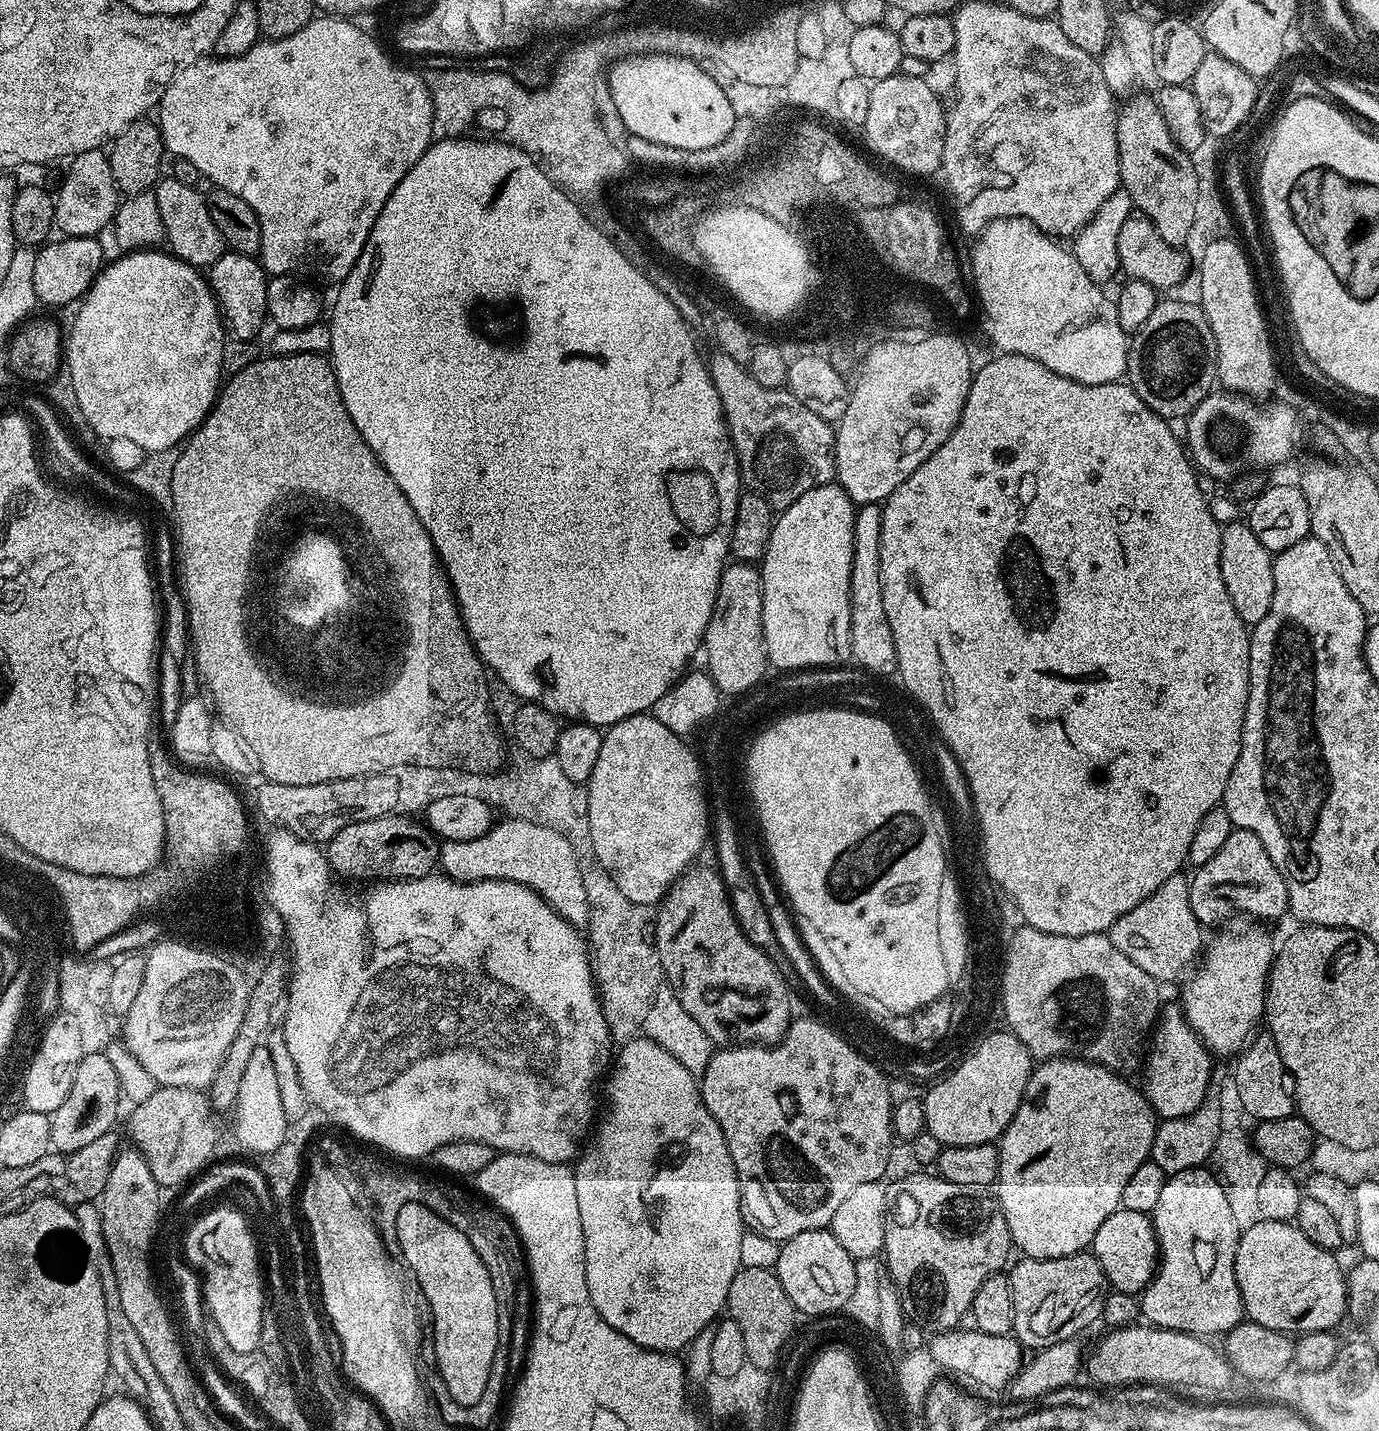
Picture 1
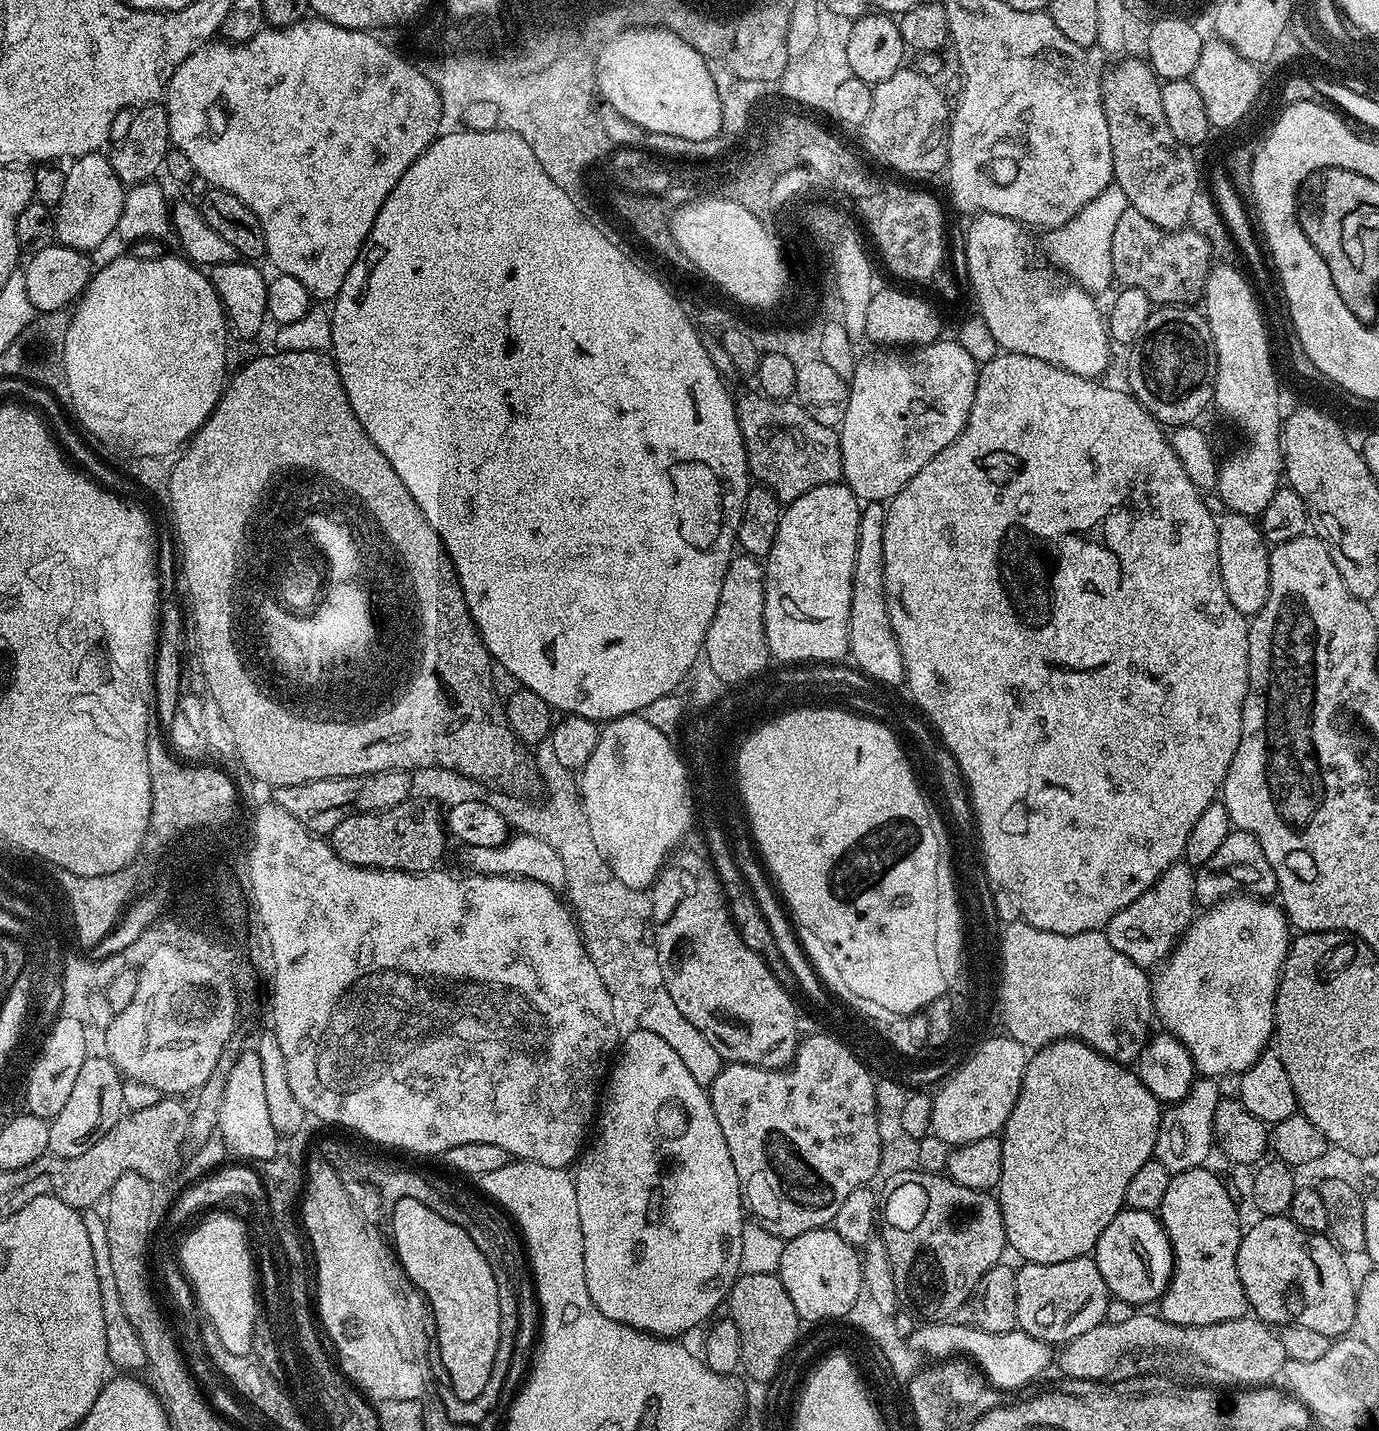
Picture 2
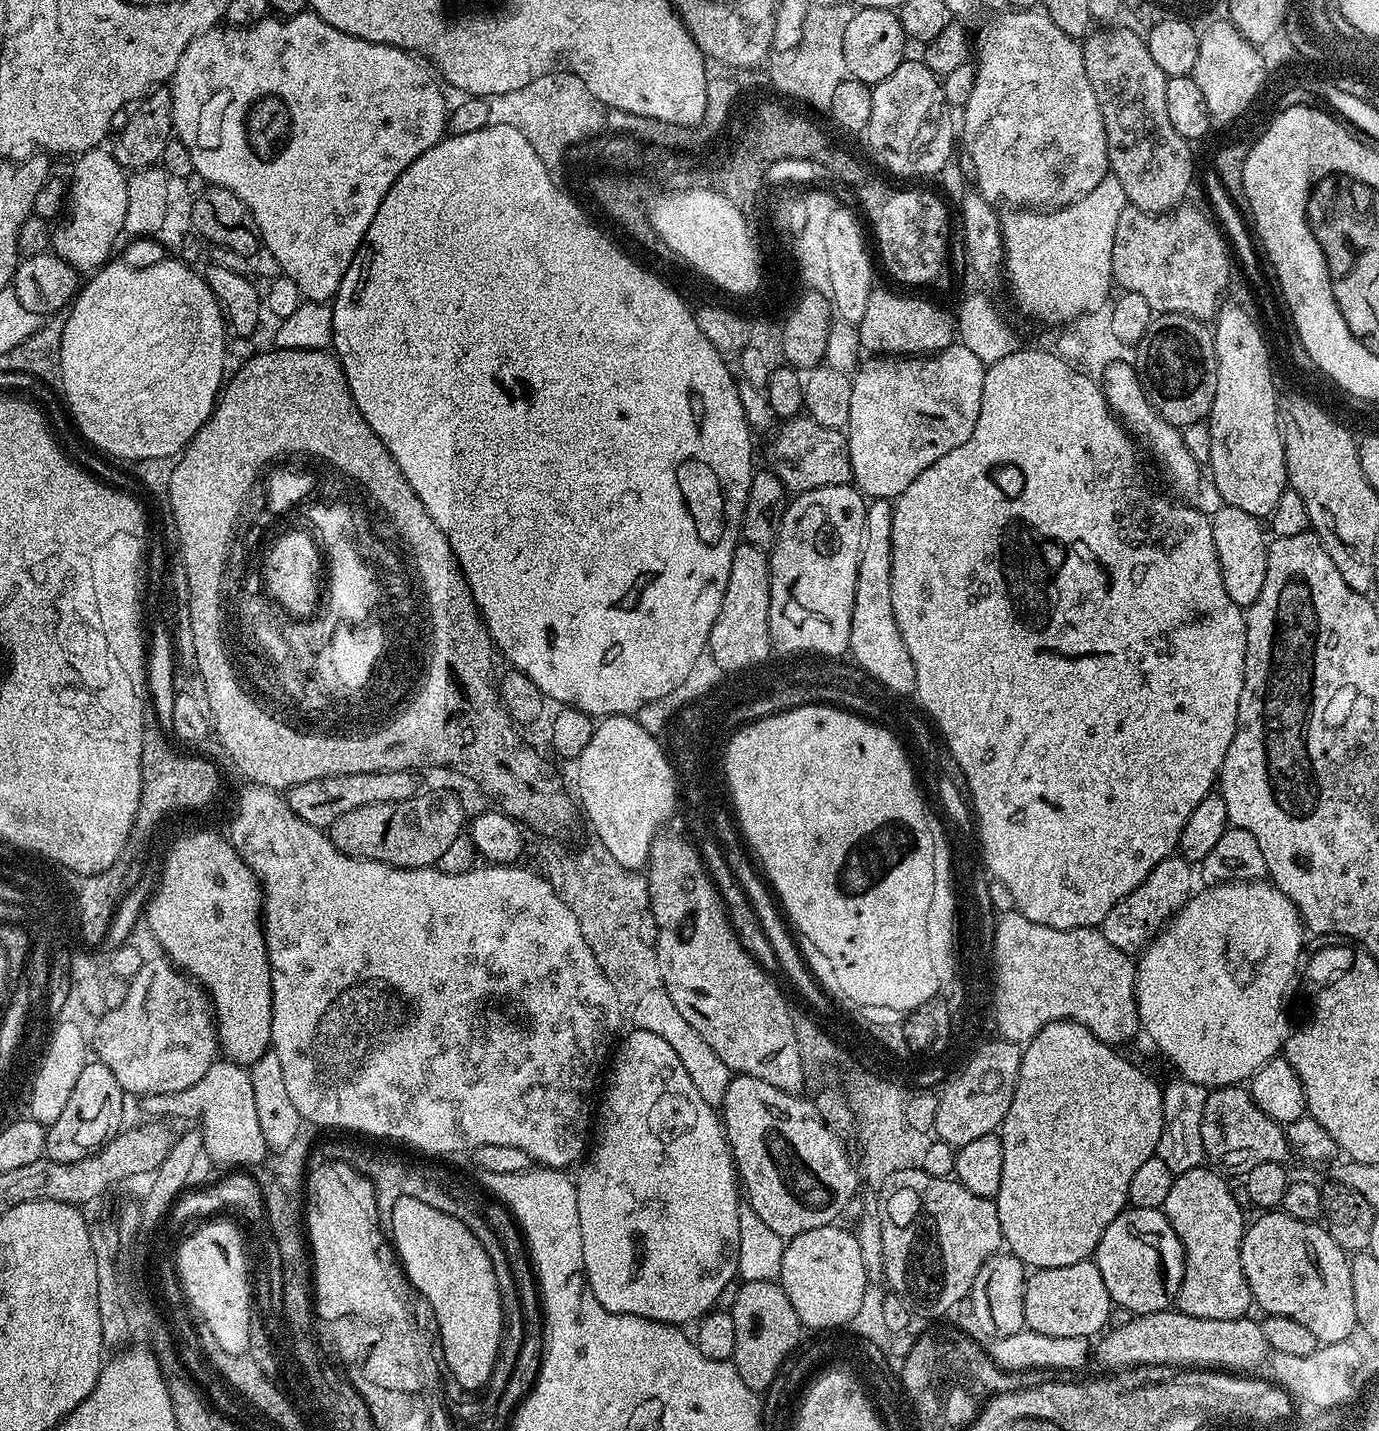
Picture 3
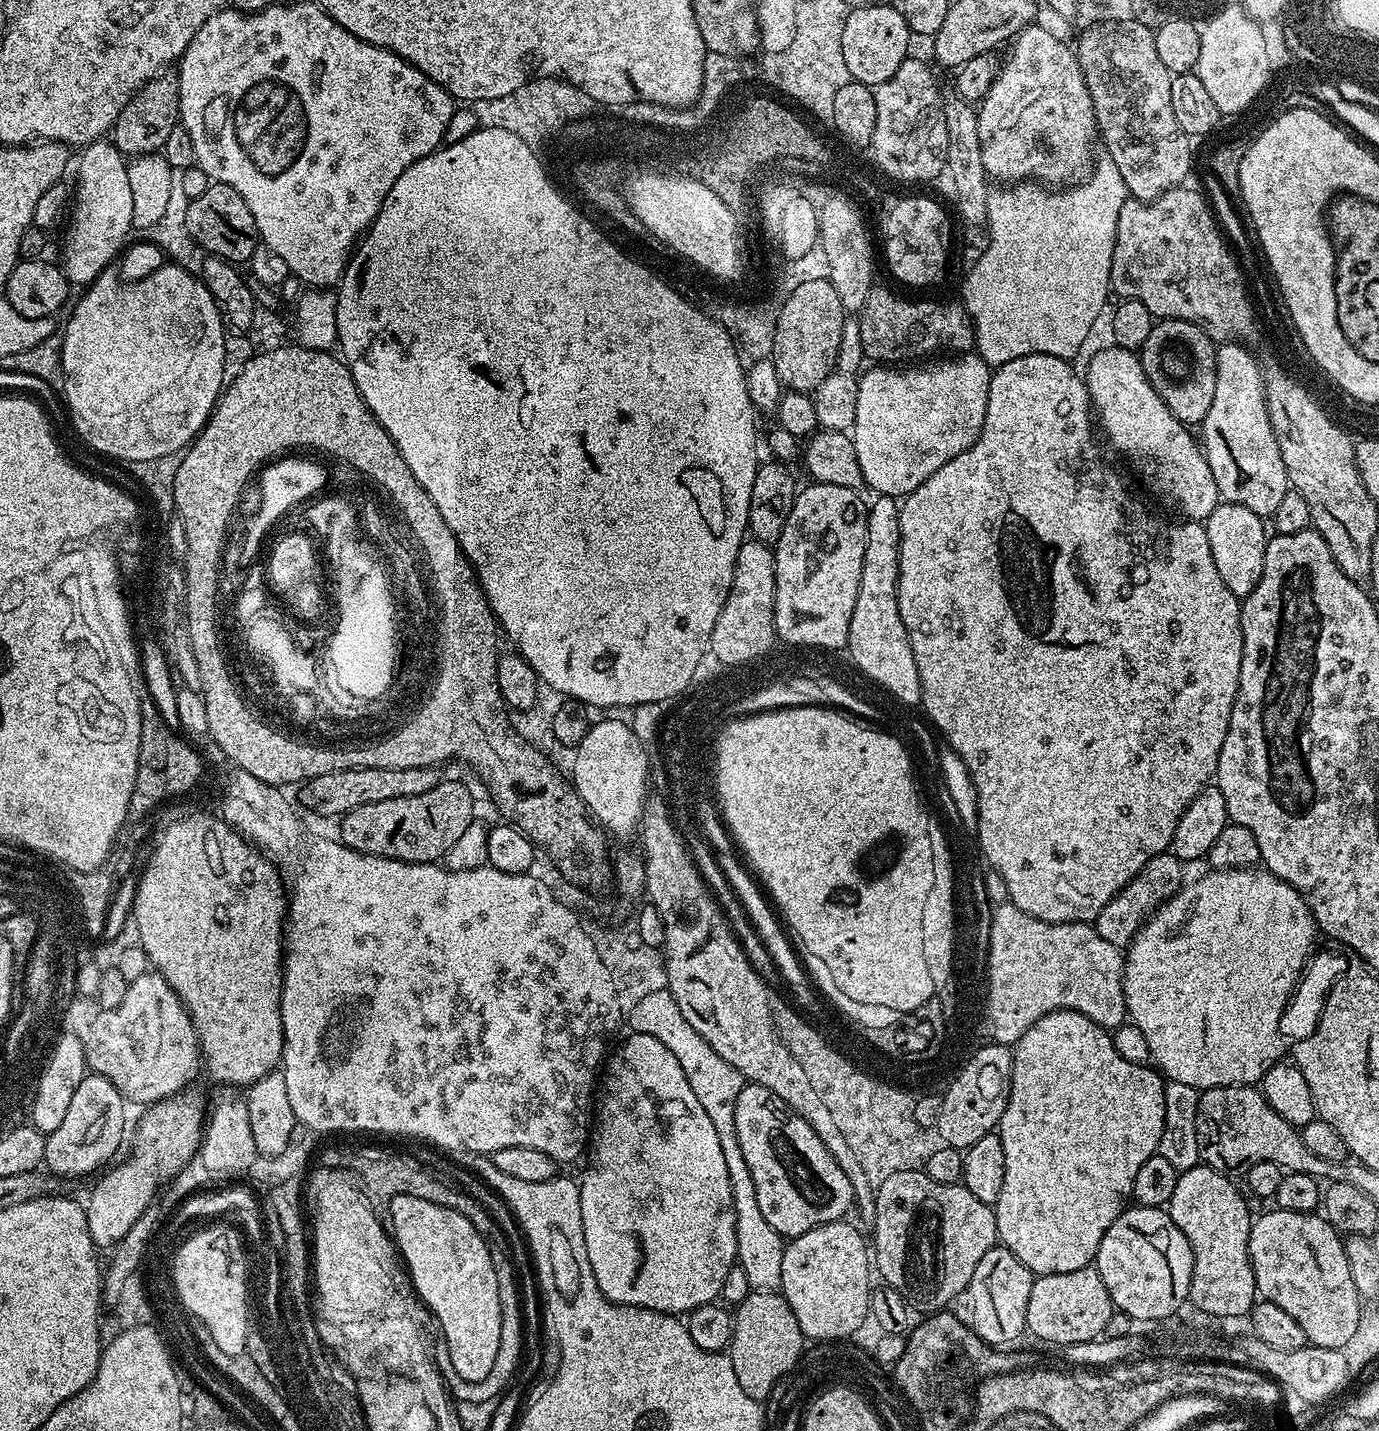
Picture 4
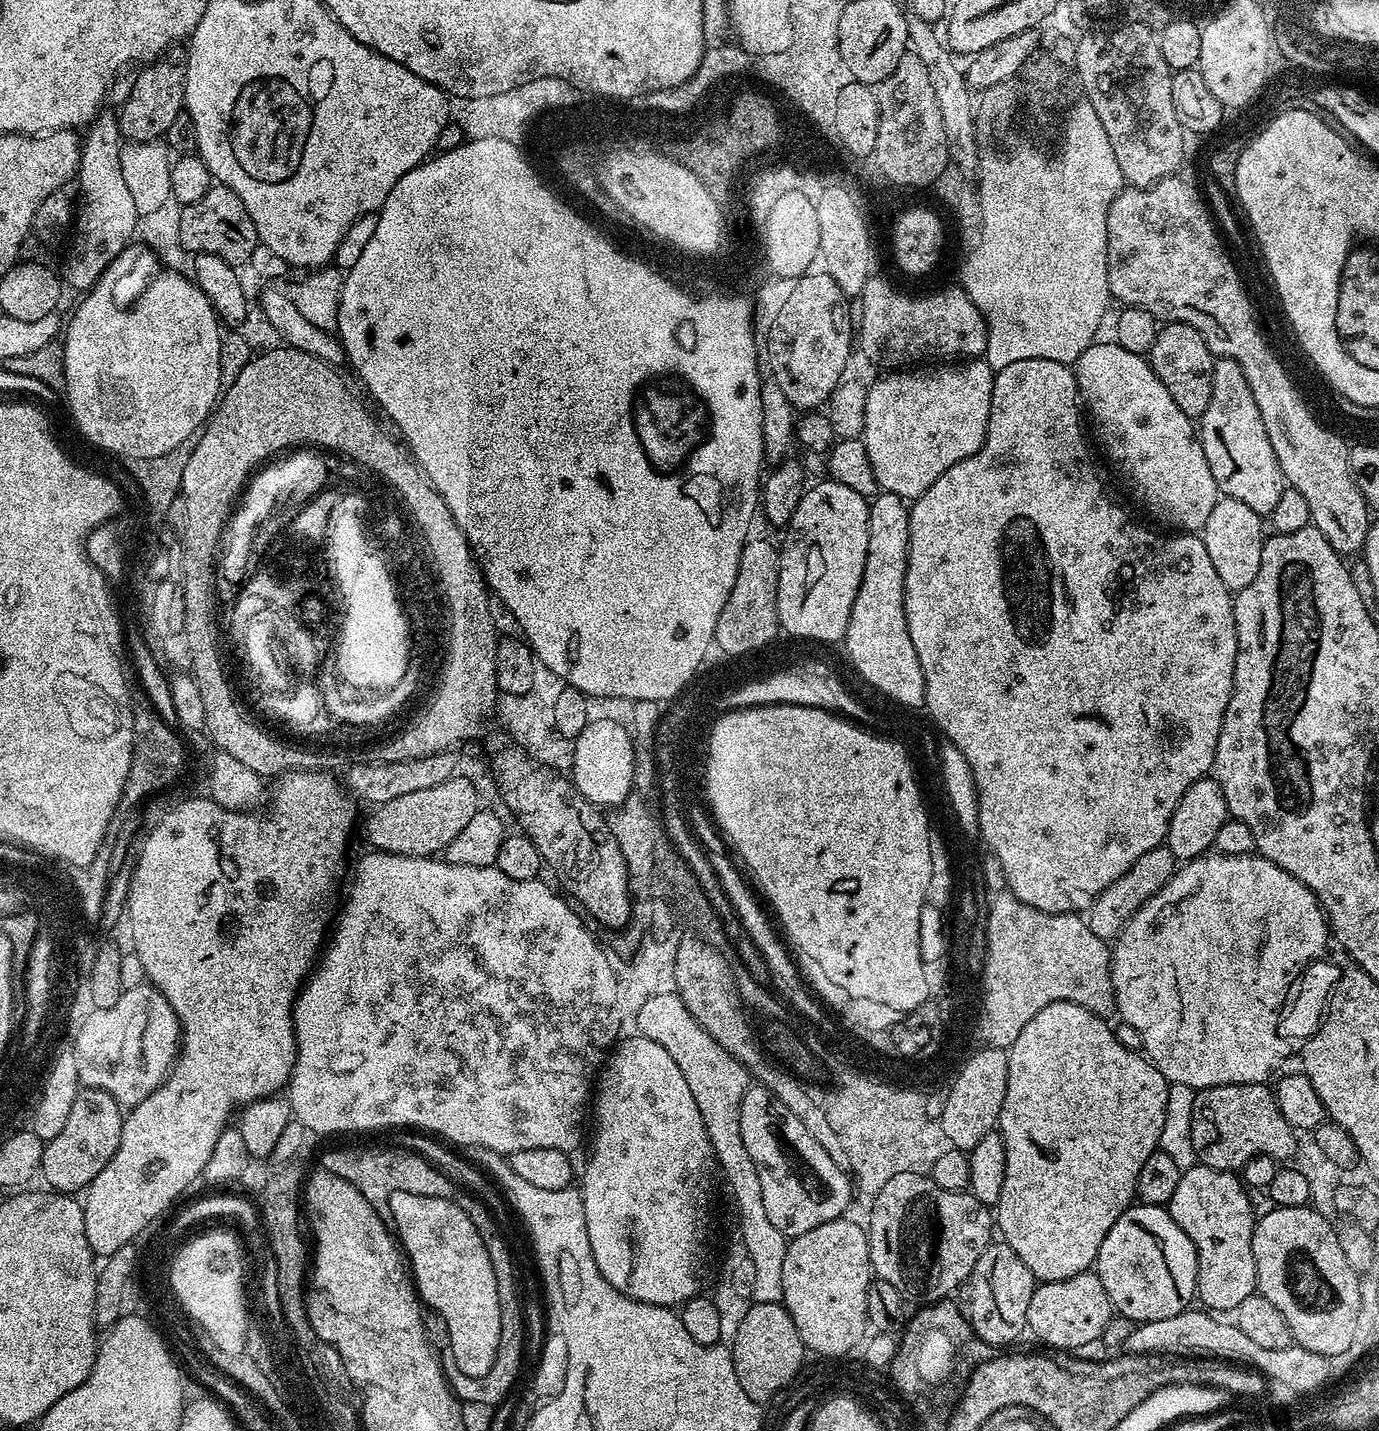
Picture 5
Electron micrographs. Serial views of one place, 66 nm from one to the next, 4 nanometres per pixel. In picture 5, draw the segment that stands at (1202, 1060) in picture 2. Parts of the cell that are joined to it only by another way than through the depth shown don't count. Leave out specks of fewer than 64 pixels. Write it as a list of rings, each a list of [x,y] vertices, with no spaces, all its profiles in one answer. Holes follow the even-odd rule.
[[[1215,850],[1209,851],[1203,856],[1181,863],[1166,882],[1166,886],[1162,886],[1162,890],[1155,892],[1128,919],[1126,926],[1111,945],[1112,985],[1116,999],[1115,1015],[1121,1016],[1136,1031],[1143,1055],[1152,1061],[1155,1068],[1168,1079],[1169,1084],[1181,1084],[1197,1090],[1216,1087],[1219,1084],[1263,1084],[1269,1079],[1267,1076],[1271,1074],[1272,1068],[1278,1067],[1280,1059],[1284,1056],[1285,1045],[1274,1034],[1277,1003],[1280,1001],[1283,986],[1290,981],[1298,966],[1321,959],[1325,955],[1324,947],[1327,944],[1330,944],[1328,918],[1324,915],[1316,895],[1302,882],[1298,882],[1294,874],[1286,874],[1286,870],[1282,870],[1274,862],[1270,862],[1265,856],[1259,854],[1235,856]]]

